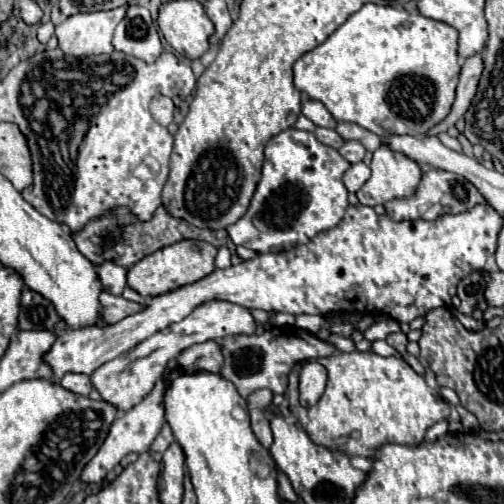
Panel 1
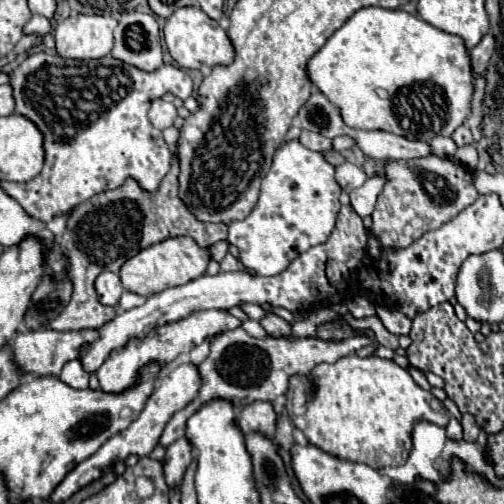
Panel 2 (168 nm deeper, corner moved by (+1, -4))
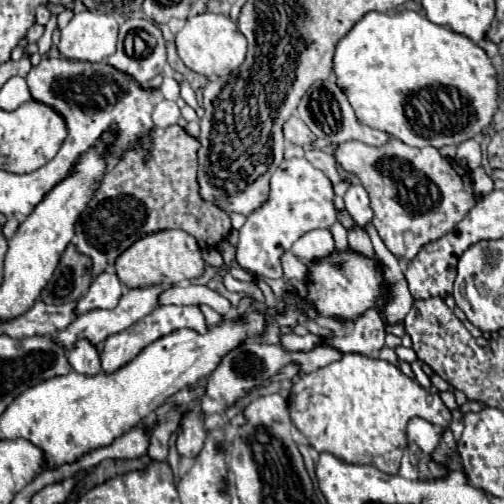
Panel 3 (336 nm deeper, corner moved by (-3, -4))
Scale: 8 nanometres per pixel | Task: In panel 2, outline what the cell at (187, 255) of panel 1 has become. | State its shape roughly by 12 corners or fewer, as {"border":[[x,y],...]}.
{"border":[[191,237],[141,249],[119,271],[127,291],[153,295],[207,269]]}

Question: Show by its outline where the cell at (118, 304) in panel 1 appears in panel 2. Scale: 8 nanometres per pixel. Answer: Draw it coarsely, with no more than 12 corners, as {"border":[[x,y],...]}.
{"border":[[179,159],[155,191],[135,179],[73,207],[59,249],[75,291],[45,329],[101,327],[97,271],[169,237],[227,239],[179,199]]}

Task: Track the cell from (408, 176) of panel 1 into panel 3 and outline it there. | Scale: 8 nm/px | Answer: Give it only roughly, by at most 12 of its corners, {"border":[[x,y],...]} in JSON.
{"border":[[351,185],[343,199],[361,229],[373,219],[365,187]]}

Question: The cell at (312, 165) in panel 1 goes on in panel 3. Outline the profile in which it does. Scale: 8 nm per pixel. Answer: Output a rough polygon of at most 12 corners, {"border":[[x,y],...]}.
{"border":[[285,159],[241,227],[239,267],[283,277],[281,255],[337,221],[333,183]]}

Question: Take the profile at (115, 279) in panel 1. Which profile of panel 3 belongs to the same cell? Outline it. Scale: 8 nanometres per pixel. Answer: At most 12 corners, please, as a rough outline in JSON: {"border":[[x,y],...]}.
{"border":[[101,273],[77,301],[77,315],[111,309],[123,295],[115,273]]}

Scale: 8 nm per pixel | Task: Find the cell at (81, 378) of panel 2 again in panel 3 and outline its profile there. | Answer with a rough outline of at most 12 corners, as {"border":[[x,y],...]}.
{"border":[[79,341],[67,353],[75,373],[97,375],[101,371],[97,349]]}

